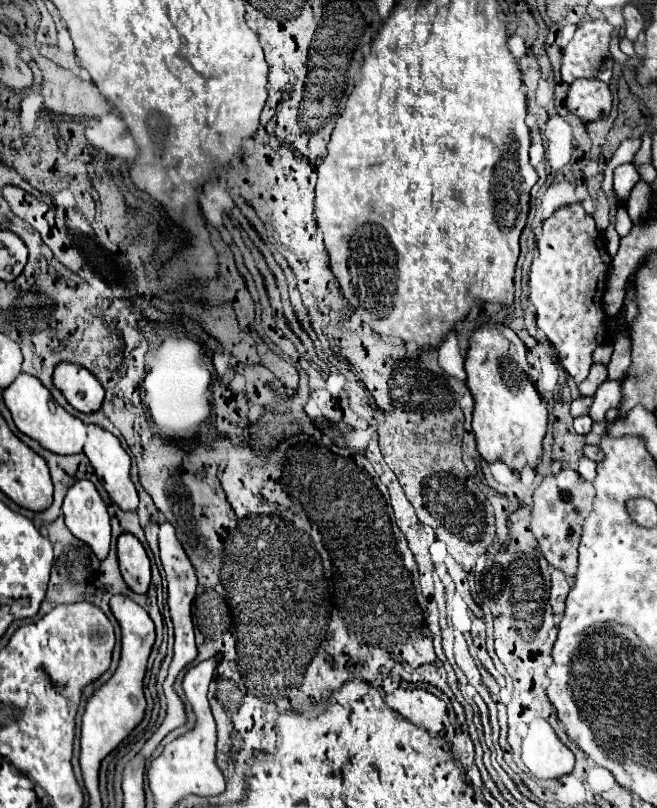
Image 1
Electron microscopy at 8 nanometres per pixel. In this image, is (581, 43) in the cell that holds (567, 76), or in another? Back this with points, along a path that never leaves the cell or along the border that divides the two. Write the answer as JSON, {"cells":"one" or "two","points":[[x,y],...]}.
{"cells":"one","points":[[567,61]]}

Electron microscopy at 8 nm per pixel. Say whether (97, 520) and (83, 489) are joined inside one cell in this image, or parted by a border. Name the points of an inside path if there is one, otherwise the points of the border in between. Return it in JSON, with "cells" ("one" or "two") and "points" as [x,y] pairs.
{"cells":"one","points":[[98,502]]}

